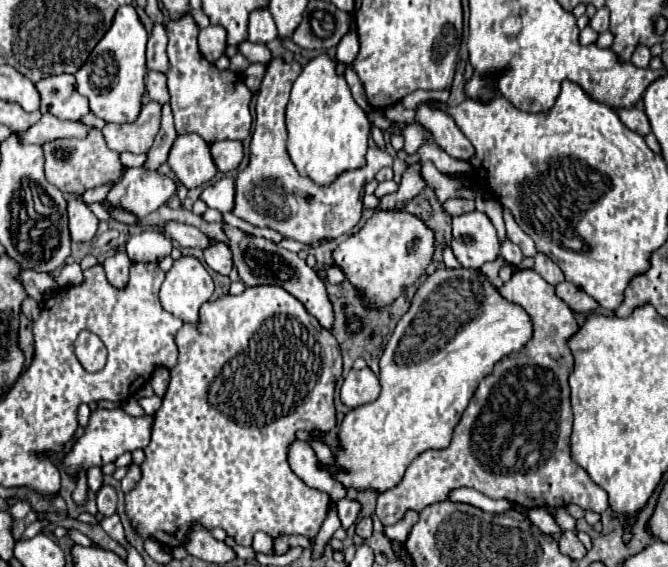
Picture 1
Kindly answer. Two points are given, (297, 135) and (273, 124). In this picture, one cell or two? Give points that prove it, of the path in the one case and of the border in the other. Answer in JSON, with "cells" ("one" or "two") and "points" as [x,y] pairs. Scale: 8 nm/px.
{"cells":"two","points":[[292,89],[285,111],[285,121],[288,130],[287,148],[292,164],[296,167],[297,173],[301,175]]}

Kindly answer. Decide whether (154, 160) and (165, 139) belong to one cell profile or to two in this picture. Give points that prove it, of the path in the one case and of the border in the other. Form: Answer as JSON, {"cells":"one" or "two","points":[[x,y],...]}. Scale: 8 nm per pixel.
{"cells":"one","points":[[163,150]]}

